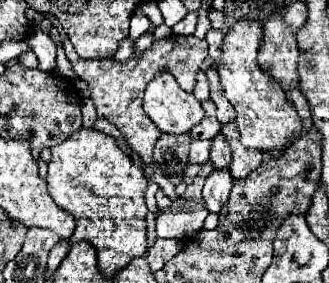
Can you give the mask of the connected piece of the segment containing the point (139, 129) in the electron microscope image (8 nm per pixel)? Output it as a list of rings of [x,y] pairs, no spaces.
[[[171,34],[167,38],[155,40],[151,44],[151,48],[147,48],[145,52],[133,54],[127,62],[117,62],[113,56],[109,56],[109,58],[79,58],[69,40],[65,40],[63,44],[65,44],[65,52],[67,52],[67,58],[69,58],[75,74],[81,80],[85,80],[91,88],[91,100],[97,106],[97,116],[107,118],[109,122],[113,122],[119,128],[119,132],[125,136],[129,146],[141,156],[141,162],[145,166],[155,164],[153,148],[155,148],[157,138],[161,138],[161,131],[143,112],[141,102],[143,102],[145,86],[153,78],[157,78],[157,74],[169,72],[177,78],[179,86],[185,92],[193,92],[195,76],[199,72],[201,62],[207,56],[207,42],[197,40],[195,36],[175,36],[175,34]]]

